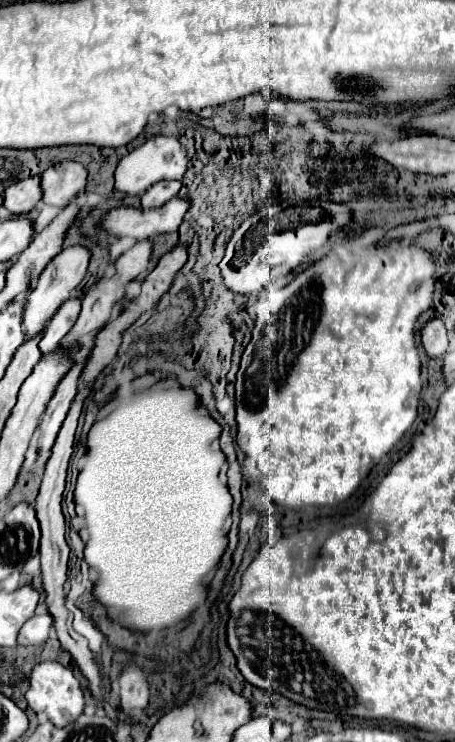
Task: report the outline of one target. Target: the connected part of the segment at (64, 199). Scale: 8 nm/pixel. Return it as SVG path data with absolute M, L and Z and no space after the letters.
M60 161L42 173L42 201L56 207L66 207L72 197L86 187L86 169L76 161Z

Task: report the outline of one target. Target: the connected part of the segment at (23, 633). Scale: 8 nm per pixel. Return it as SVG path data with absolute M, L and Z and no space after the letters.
M48 613L46 615L34 615L32 619L28 619L18 633L18 645L24 645L24 647L42 645L48 639L50 623L52 623L52 617Z

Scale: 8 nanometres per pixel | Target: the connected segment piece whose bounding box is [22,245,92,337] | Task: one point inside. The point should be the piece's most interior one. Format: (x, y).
(67, 269)

